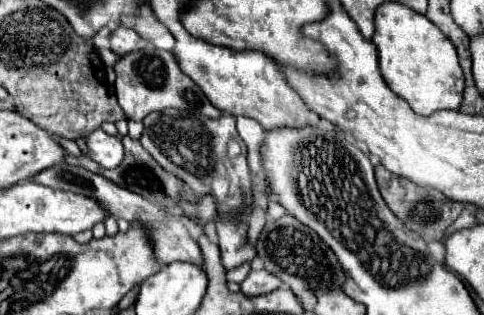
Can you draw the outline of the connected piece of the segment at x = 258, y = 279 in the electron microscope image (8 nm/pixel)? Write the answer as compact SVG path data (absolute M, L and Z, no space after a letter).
M259 269L259 271L251 271L245 277L245 281L241 283L241 291L247 297L257 297L257 295L265 295L279 289L279 285L281 285L279 277L267 273L265 269Z

